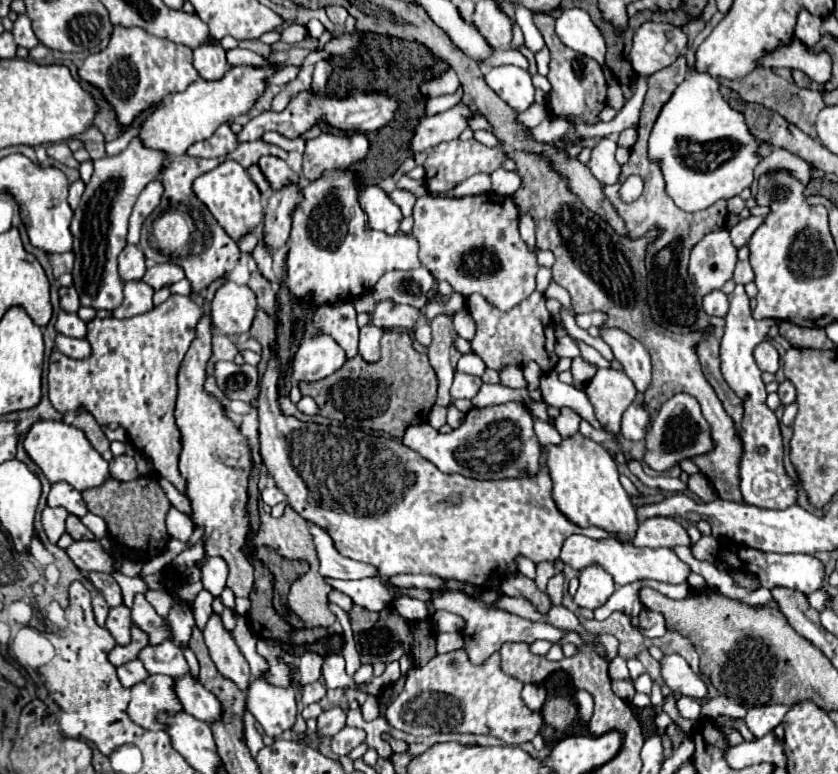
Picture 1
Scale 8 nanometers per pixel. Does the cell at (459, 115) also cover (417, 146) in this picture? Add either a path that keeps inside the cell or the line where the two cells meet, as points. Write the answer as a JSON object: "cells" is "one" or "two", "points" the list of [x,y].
{"cells":"one","points":[[438,134]]}

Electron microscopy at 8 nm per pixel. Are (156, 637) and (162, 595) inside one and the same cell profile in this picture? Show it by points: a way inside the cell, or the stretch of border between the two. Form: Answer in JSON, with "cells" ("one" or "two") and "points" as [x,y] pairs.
{"cells":"two","points":[[144,593],[146,600],[148,600],[148,602],[154,607],[154,610],[156,610],[156,612],[160,615],[160,618],[163,618],[166,622]]}

